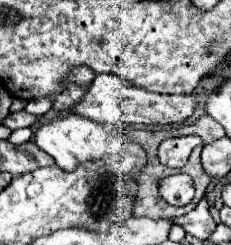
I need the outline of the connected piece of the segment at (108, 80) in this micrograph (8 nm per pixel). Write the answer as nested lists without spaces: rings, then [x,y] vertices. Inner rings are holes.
[[[103,73],[93,79],[85,101],[75,105],[73,111],[101,125],[181,125],[193,117],[195,107],[197,99],[193,95],[159,95],[139,89],[113,73]]]

